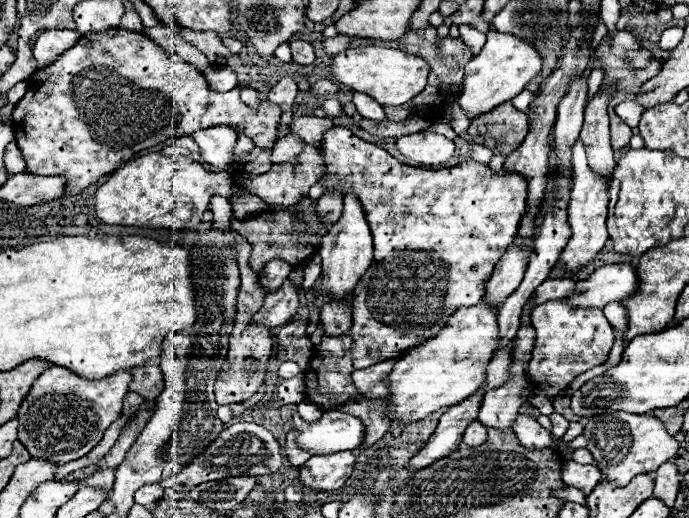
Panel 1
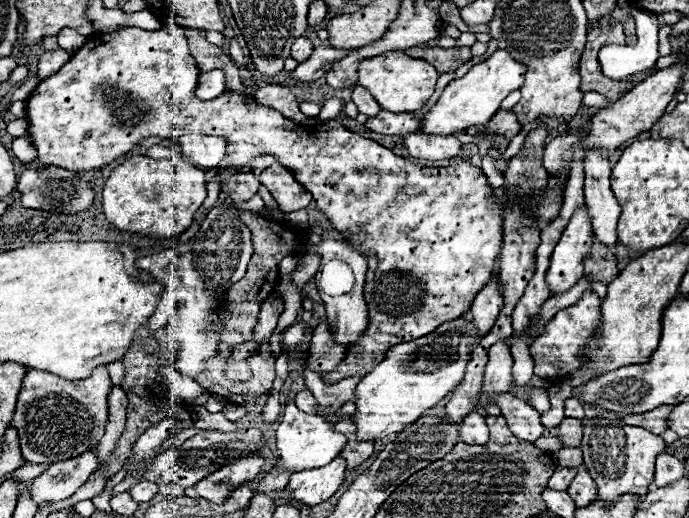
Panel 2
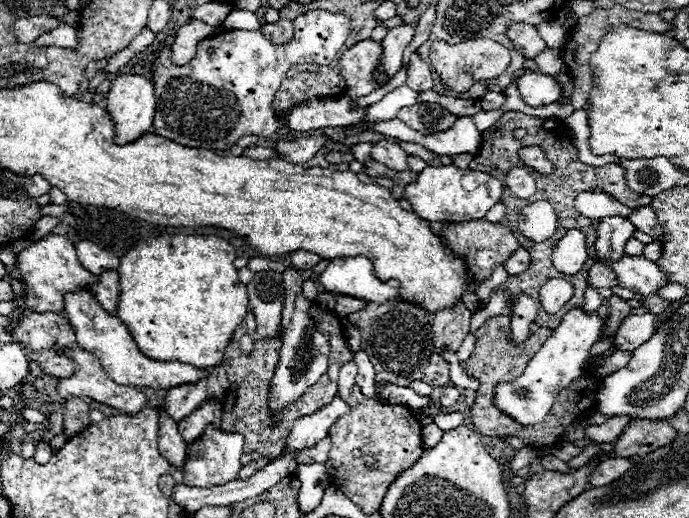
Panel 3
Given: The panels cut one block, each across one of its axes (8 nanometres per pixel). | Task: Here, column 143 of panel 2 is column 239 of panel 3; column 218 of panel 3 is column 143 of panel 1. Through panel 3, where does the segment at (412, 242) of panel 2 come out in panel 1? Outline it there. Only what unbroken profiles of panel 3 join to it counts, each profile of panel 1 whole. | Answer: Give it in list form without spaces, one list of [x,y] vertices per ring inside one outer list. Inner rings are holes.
[[[110,28],[98,34],[84,34],[76,46],[66,50],[54,64],[32,74],[28,92],[14,108],[14,128],[18,148],[26,160],[26,170],[32,174],[60,174],[68,180],[66,196],[76,196],[100,176],[118,168],[138,152],[162,144],[170,138],[188,136],[196,130],[212,126],[232,126],[236,134],[246,134],[258,148],[274,148],[278,140],[280,108],[264,100],[258,108],[250,108],[240,100],[240,90],[216,94],[208,88],[196,66],[182,62],[160,48],[142,32]]]

